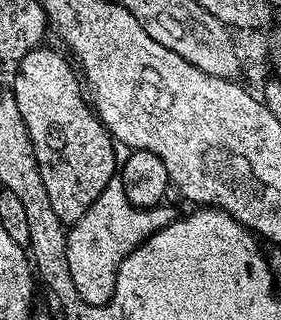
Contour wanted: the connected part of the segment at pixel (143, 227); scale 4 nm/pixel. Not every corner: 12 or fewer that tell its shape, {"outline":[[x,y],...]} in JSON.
{"outline":[[112,179],[85,211],[95,293],[113,295],[115,261],[175,221],[160,203],[142,209]]}

